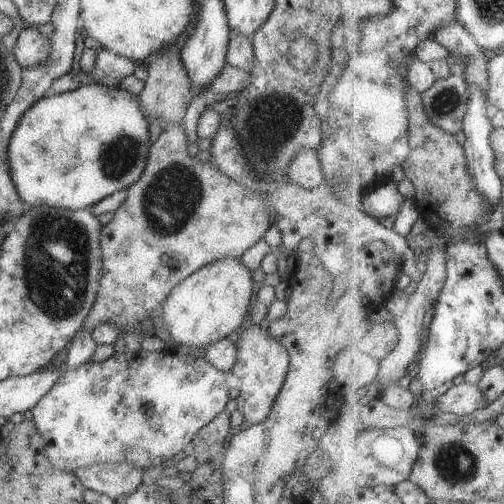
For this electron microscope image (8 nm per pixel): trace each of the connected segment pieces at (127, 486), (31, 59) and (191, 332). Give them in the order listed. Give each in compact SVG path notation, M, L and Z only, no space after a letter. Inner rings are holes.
M98 463L77 468L73 473L87 489L116 500L134 492L134 489L142 484L142 475L145 472L146 470L132 467L128 463Z
M26 25L17 38L13 51L23 69L37 67L48 62L51 40L40 29Z
M223 258L207 264L179 282L163 304L161 318L180 350L205 348L227 337L244 322L256 292L252 272L239 258Z

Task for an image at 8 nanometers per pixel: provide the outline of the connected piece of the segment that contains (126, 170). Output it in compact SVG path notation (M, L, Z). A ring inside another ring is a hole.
M92 83L82 85L77 90L38 99L33 105L30 105L30 108L27 108L26 112L23 112L23 115L19 118L7 148L10 176L16 187L18 196L23 200L24 204L26 204L26 207L40 207L41 205L46 205L47 207L76 210L89 209L92 205L114 194L116 191L130 188L130 186L142 176L147 165L149 148L152 146L148 127L148 120L141 111L138 96L130 94L123 89L119 89L118 86L109 87L100 83Z

